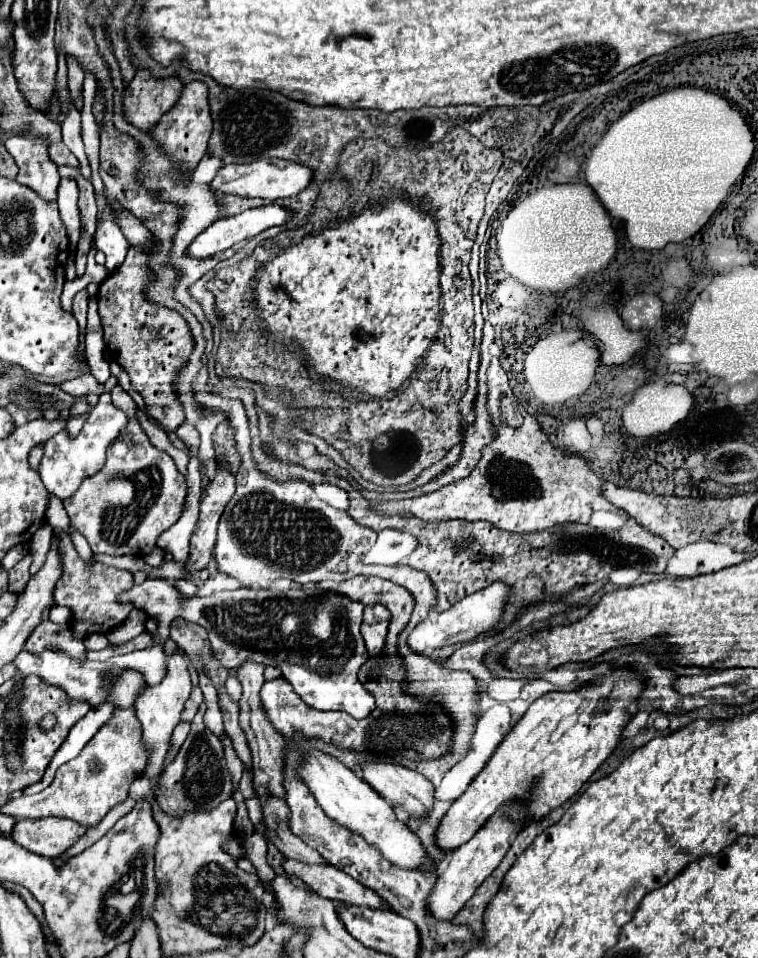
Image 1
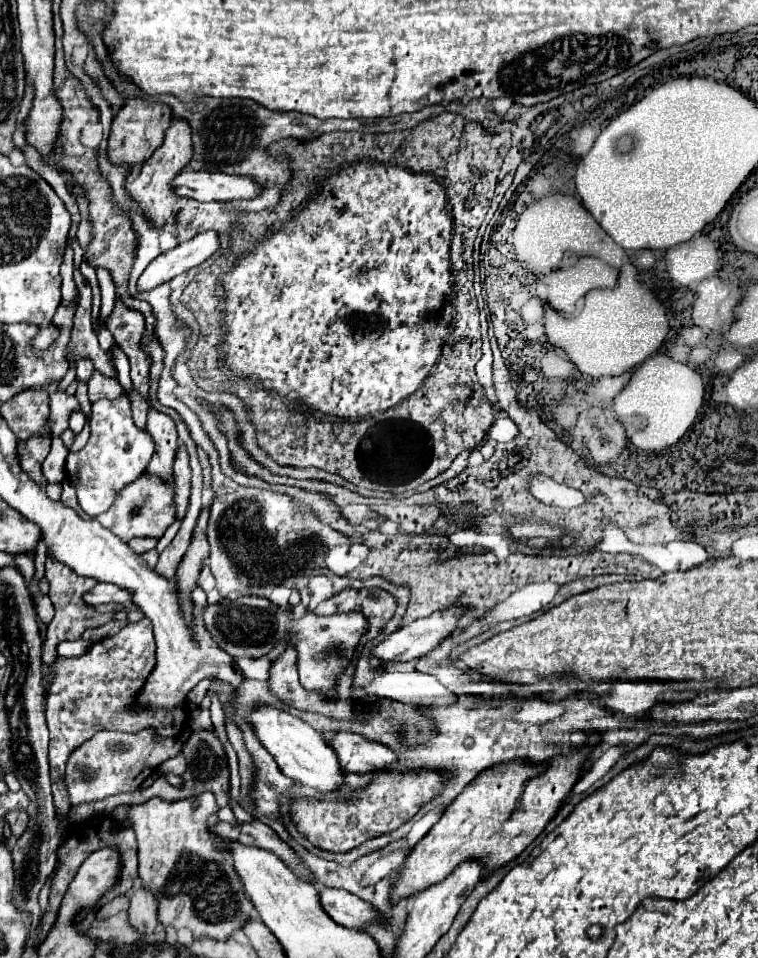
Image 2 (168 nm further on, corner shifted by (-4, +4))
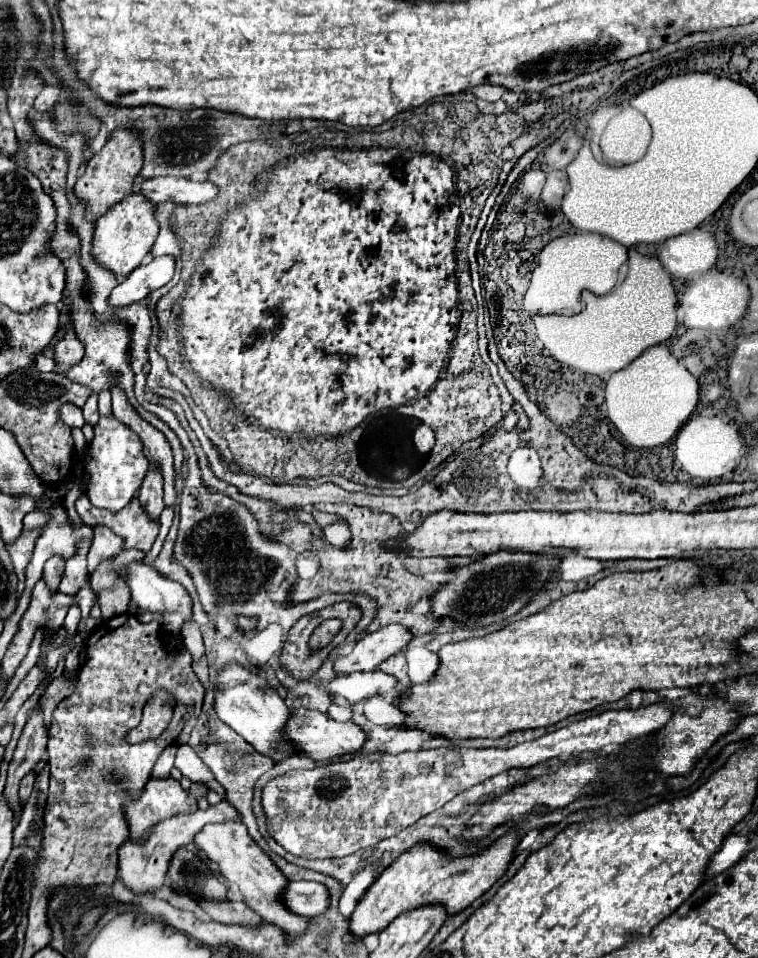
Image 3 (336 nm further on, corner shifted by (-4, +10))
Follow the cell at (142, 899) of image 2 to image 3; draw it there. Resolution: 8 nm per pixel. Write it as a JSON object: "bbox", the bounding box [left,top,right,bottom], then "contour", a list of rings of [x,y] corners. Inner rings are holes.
{"bbox":[118,802,238,892],"contour":[[[220,802],[206,810],[196,810],[192,814],[178,814],[178,816],[166,818],[166,820],[154,824],[146,832],[146,836],[142,836],[138,842],[126,840],[118,848],[120,880],[126,886],[130,886],[134,892],[152,892],[152,890],[160,888],[166,882],[166,872],[170,868],[170,860],[176,854],[176,850],[182,846],[188,846],[194,840],[198,828],[202,828],[204,824],[222,822],[222,820],[238,820],[238,812],[234,812],[234,808],[230,808],[230,804],[226,804],[226,802]]]}

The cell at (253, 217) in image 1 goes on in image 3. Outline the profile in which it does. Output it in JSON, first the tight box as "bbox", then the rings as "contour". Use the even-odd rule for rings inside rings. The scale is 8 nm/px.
{"bbox":[108,256,174,308],"contour":[[[158,256],[146,266],[138,266],[126,280],[122,280],[112,294],[108,296],[108,304],[112,308],[124,308],[128,304],[144,300],[152,290],[162,288],[174,276],[174,258]]]}

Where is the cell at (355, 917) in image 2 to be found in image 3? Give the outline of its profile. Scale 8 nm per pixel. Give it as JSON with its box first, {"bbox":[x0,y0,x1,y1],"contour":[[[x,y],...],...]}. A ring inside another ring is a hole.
{"bbox":[280,882,328,918],"contour":[[[288,882],[280,894],[280,902],[290,912],[310,918],[328,908],[328,892],[318,882]]]}

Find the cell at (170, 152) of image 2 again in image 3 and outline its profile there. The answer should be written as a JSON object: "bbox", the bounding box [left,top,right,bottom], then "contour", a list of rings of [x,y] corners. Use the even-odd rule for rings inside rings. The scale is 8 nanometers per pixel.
{"bbox":[92,194,158,278],"contour":[[[138,194],[126,196],[122,204],[116,204],[116,208],[110,208],[102,220],[96,222],[94,238],[92,238],[92,260],[102,264],[106,270],[110,270],[116,278],[126,278],[134,268],[140,266],[144,256],[150,252],[154,240],[158,236],[158,222],[152,212],[152,204]]]}

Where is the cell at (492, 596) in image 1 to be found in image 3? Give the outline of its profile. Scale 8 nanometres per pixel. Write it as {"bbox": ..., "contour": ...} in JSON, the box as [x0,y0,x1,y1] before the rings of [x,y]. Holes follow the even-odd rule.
{"bbox":[334,624,412,676],"contour":[[[390,624],[372,634],[366,634],[362,640],[356,642],[350,654],[334,660],[334,672],[336,676],[372,672],[388,656],[400,652],[410,642],[410,638],[412,634],[408,632],[408,628],[402,628],[398,624]]]}

